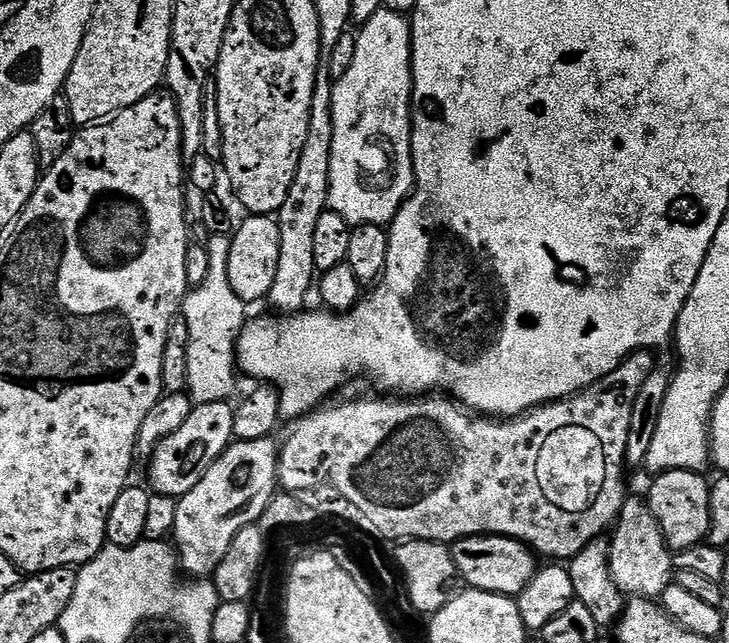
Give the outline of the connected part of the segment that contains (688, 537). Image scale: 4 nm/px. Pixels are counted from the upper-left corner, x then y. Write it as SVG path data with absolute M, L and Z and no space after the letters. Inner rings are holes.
M661 472L648 488L646 499L669 549L693 548L707 537L710 528L710 484L698 472Z

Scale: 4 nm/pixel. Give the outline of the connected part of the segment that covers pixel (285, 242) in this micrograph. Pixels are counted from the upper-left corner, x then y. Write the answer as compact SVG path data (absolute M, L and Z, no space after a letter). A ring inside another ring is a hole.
M327 62L316 68L314 98L310 106L310 126L306 130L306 142L298 158L298 170L294 170L294 182L290 182L290 194L282 202L278 213L282 246L278 246L278 270L274 273L274 286L270 286L267 303L272 303L277 313L295 314L305 311L308 291L313 291L318 273L314 266L314 226L328 208L330 190L330 146L334 140L332 121L332 85L334 81Z

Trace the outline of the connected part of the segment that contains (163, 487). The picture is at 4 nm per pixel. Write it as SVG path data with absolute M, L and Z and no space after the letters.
M222 400L197 404L186 418L186 422L160 442L160 445L152 451L150 457L152 465L148 468L147 483L153 493L179 498L194 490L198 482L202 482L202 474L206 474L208 467L228 449L229 444L233 443L232 409L231 403Z

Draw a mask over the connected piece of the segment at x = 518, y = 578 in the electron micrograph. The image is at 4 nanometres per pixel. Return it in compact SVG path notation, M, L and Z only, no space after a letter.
M471 536L456 540L450 546L457 577L464 580L469 589L489 592L499 596L519 597L522 589L538 570L537 557L531 548L521 540L511 540L505 536Z

